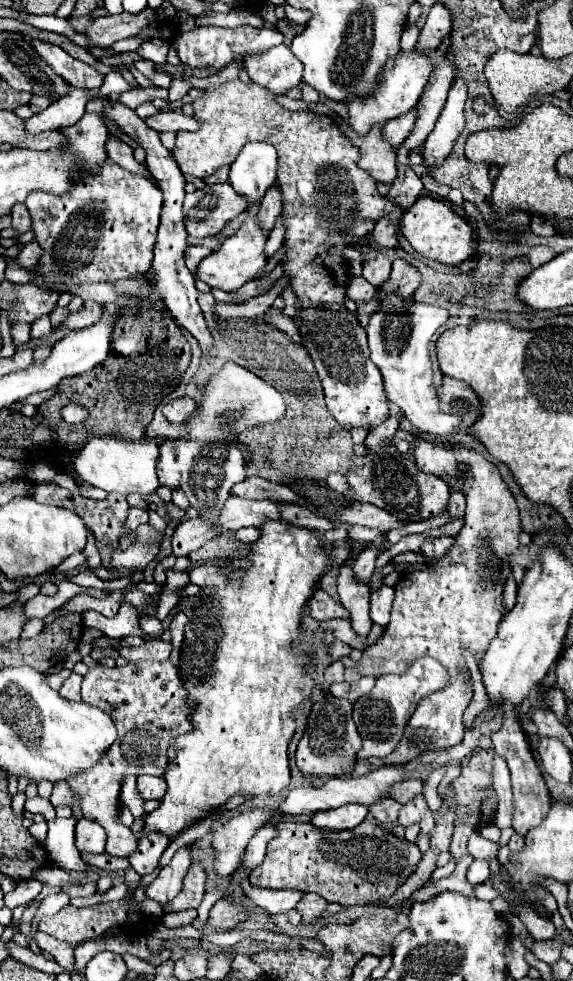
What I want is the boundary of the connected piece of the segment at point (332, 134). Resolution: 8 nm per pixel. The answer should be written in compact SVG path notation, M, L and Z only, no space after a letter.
M240 78L210 86L204 90L204 96L192 102L194 116L202 120L202 128L198 132L178 132L174 158L184 174L206 178L214 174L216 168L224 164L232 164L246 142L258 140L268 142L278 150L278 186L282 188L284 198L284 224L286 224L286 246L290 248L284 262L284 274L290 276L290 288L300 300L300 306L326 306L326 304L342 304L346 298L348 284L348 262L342 258L342 248L350 246L358 240L352 232L372 232L378 218L394 210L394 204L380 196L376 190L376 182L358 168L358 148L338 130L334 120L324 114L312 112L292 112L278 104L280 94L262 88L256 82L242 82Z

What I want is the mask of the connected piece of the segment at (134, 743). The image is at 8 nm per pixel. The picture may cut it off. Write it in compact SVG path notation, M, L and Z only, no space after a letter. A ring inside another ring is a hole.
M170 660L164 662L140 662L106 668L96 664L88 670L82 682L82 700L88 704L100 706L116 724L118 740L110 746L106 756L88 768L86 772L78 772L70 776L68 786L78 800L82 816L104 826L108 834L106 852L110 856L128 856L136 850L136 836L128 826L120 822L120 786L128 774L152 774L164 776L168 764L166 750L174 744L178 734L190 732L192 724L188 720L186 706L186 690L182 686L180 674Z

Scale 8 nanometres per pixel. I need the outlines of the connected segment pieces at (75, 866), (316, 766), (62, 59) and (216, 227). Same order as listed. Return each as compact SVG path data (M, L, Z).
M54 818L48 822L46 850L60 868L66 870L86 870L86 864L80 858L78 848L74 846L74 818Z
M328 694L324 700L312 704L306 732L296 750L296 762L302 774L308 776L350 776L356 752L362 748L362 738L352 720L352 704L348 700Z
M26 36L26 40L30 44L34 44L34 50L70 86L76 86L76 88L98 88L104 82L104 76L98 70L94 70L92 66L88 66L88 64L72 58L60 46L54 46L54 44L48 44L48 42L36 42L36 40L32 40L28 36Z
M230 182L210 184L202 190L186 194L186 230L192 236L214 236L226 224L248 208L246 200L234 192Z

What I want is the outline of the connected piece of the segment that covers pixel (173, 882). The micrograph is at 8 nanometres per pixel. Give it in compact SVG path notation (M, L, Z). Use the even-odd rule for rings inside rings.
M184 846L174 854L172 862L168 866L164 866L160 870L160 874L156 876L156 880L146 888L148 898L156 900L158 904L166 904L180 892L182 878L186 876L188 866L192 862L190 850L192 850L192 846Z

